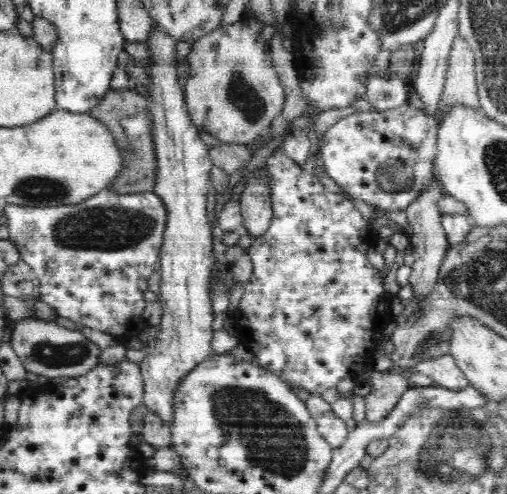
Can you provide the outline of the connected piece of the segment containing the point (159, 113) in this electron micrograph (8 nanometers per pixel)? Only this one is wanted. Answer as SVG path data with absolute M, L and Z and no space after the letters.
M154 25L149 33L149 49L153 53L153 69L151 69L151 115L153 115L153 145L155 156L157 156L157 177L153 187L153 193L161 198L167 212L164 241L161 247L157 270L161 273L159 299L161 302L161 322L159 333L157 333L157 344L150 349L144 361L141 361L140 371L144 379L144 406L148 412L157 414L169 429L171 420L174 419L174 393L180 382L199 363L212 356L213 340L213 306L209 296L209 279L211 279L211 265L213 264L213 238L212 227L207 221L205 211L205 193L207 187L211 186L209 171L214 167L209 150L201 139L197 139L197 129L192 124L187 105L183 103L183 89L177 83L176 43L168 33L159 26Z

